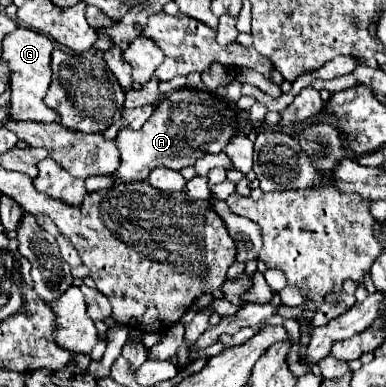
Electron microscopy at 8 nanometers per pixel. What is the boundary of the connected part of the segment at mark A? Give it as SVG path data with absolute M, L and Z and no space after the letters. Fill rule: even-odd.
M180 88L162 98L154 114L146 120L142 130L122 128L116 146L120 150L120 168L114 178L120 180L146 180L156 166L182 170L192 166L204 154L218 154L238 130L238 108L224 100L220 94L202 88Z

